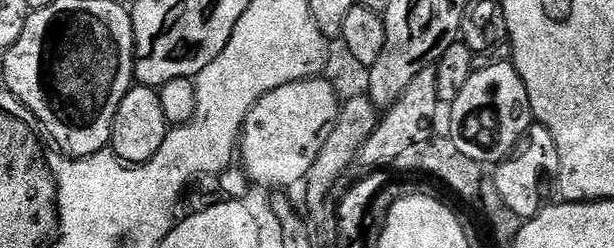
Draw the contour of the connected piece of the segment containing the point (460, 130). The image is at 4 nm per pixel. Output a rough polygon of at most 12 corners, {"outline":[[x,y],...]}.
{"outline":[[510,61],[475,69],[448,113],[450,141],[493,167],[529,134]]}

